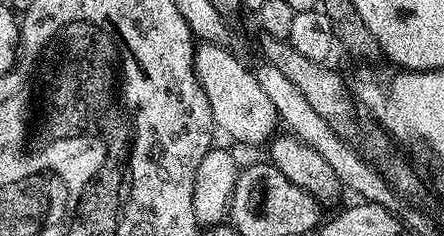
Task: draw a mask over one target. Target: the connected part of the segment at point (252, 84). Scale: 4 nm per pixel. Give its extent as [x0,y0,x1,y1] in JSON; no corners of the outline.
[194,43,279,146]

